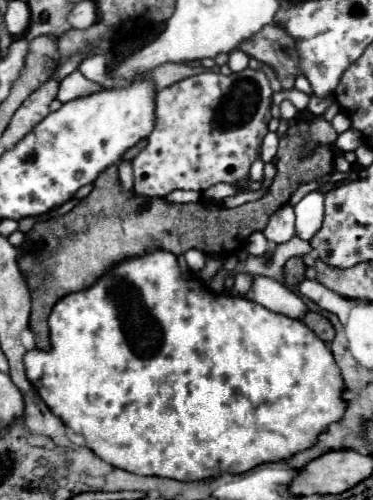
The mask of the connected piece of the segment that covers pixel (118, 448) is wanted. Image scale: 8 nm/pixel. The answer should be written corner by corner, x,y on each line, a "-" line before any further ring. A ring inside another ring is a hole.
155,250
151,254
143,254
143,256
131,256
131,258
125,258
117,264
113,264
93,286
89,286
87,290
81,290
81,292
73,292
73,294
67,294
63,296
51,310
49,314
49,330
51,330
51,348
45,352
45,350
27,350
27,354
23,356
23,364
25,364
25,372
27,372
27,380
35,386
35,390
39,392
39,396
43,398
43,402
47,402
49,410
63,420
63,424
67,424
75,434
83,434
85,438
85,446
99,458
103,458
107,464
115,466
115,468
121,468
121,470
127,470
127,472
133,472
133,474
139,474
139,476
163,476
163,478
173,478
173,480
203,480
203,478
209,478
209,476
221,476
221,474
241,474
241,472
247,472
251,468
255,468
257,464
263,464
263,462
277,462
277,460
287,460
289,456
293,456
295,452
301,452
309,446
315,444
317,436
327,430
327,426
331,422
337,422
341,420
343,412
345,412
345,402
341,398
341,392
343,392
343,378
341,378
341,372
333,360
333,354
329,352
327,344
323,340
319,340
301,320
293,320
293,318
287,318
283,314
275,314
263,306
259,306
257,302
251,302
247,298
235,298
235,296
225,296
225,294
213,294
209,292
201,280
197,280
195,276
183,280
181,276
181,268
179,268
179,262
177,262
177,256
167,252
167,250

